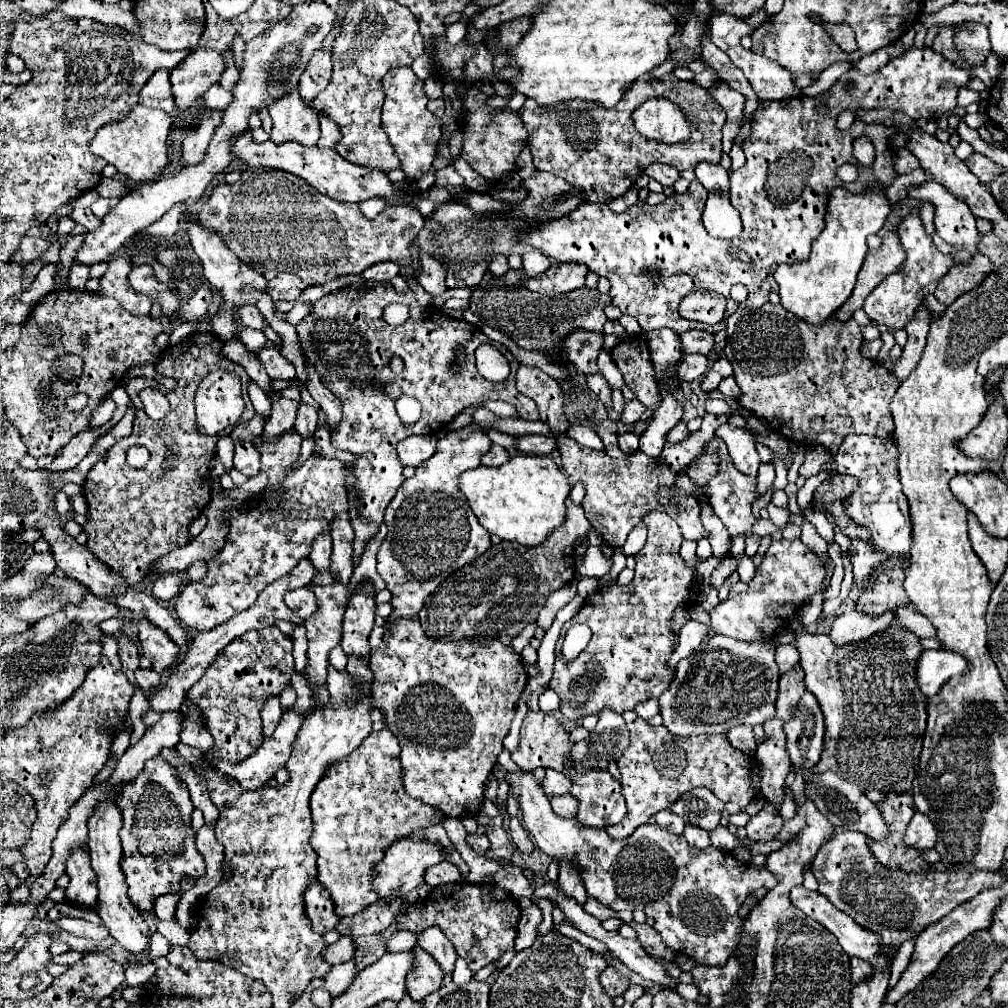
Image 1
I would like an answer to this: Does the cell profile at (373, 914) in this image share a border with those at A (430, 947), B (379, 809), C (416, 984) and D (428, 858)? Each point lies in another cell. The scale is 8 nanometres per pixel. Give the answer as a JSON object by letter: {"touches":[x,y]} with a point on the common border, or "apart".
{"A":"apart","B":{"touches":[359,911]},"C":"apart","D":{"touches":[390,901]}}

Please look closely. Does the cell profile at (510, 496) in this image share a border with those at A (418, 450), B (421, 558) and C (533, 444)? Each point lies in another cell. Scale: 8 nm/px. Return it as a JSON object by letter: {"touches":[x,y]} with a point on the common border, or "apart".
{"A":"apart","B":{"touches":[468,500]},"C":{"touches":[533,453]}}

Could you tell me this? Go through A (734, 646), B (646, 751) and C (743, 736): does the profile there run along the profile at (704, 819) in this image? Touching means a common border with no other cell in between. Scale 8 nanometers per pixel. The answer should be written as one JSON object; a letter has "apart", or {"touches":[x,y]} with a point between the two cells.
{"A":"apart","B":{"touches":[697,787]},"C":"apart"}

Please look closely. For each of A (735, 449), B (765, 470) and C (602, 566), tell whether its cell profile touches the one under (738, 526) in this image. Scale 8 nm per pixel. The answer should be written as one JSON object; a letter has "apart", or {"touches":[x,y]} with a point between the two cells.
{"A":{"touches":[731,459]},"B":{"touches":[755,487]},"C":"apart"}

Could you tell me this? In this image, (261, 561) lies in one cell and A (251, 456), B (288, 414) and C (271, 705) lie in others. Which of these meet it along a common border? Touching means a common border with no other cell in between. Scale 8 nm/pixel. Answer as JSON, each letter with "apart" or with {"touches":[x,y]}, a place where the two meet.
{"A":{"touches":[259,456]},"B":{"touches":[276,436]},"C":"apart"}

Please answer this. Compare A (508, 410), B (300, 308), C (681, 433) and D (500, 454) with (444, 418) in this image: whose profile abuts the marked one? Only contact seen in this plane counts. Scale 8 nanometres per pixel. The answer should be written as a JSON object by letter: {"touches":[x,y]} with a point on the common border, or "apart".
{"A":{"touches":[507,402]},"B":{"touches":[304,317]},"C":"apart","D":"apart"}

